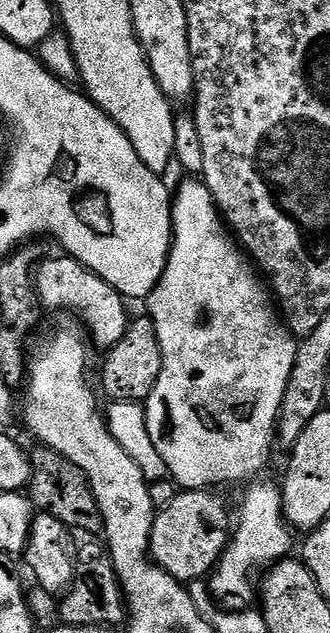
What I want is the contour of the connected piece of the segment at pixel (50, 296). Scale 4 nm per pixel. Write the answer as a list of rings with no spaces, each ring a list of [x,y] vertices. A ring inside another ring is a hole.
[[[59,253],[44,259],[34,272],[34,282],[44,304],[64,303],[69,310],[76,311],[87,322],[85,331],[94,346],[96,343],[97,346],[103,347],[102,349],[110,349],[125,337],[129,316],[127,317],[128,304],[124,296],[120,295],[117,289],[110,287],[101,276],[93,274],[86,265],[78,263],[70,255]]]

